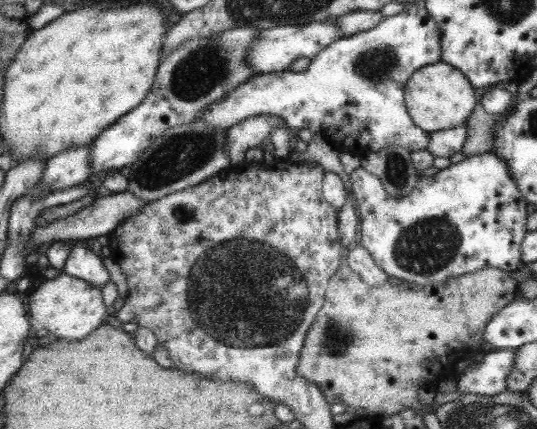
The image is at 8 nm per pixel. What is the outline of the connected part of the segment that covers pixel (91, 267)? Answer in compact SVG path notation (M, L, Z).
M79 242L71 243L70 251L61 269L64 274L83 279L100 289L108 281L108 273L100 257L94 255L90 249L86 249Z

